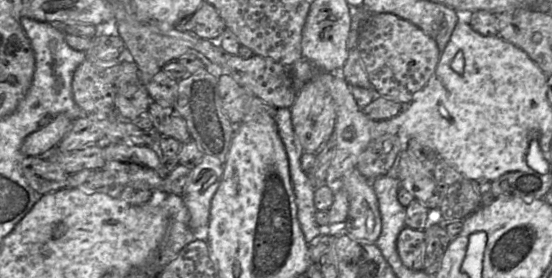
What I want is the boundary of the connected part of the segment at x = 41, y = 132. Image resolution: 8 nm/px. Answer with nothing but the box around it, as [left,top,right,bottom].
[21,114,73,156]

